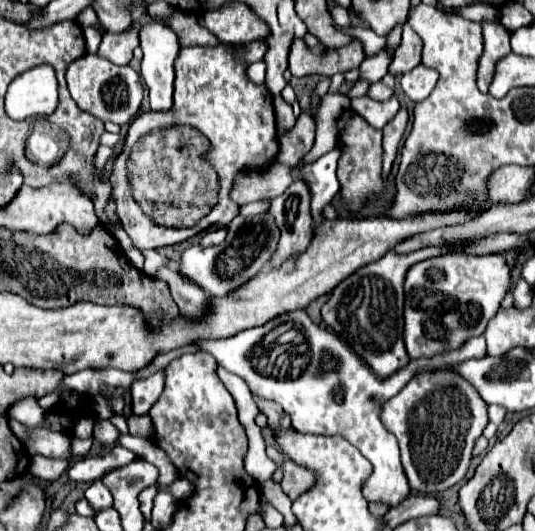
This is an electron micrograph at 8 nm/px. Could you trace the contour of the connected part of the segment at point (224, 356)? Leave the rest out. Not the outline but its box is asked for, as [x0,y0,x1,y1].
[198,310,486,508]

